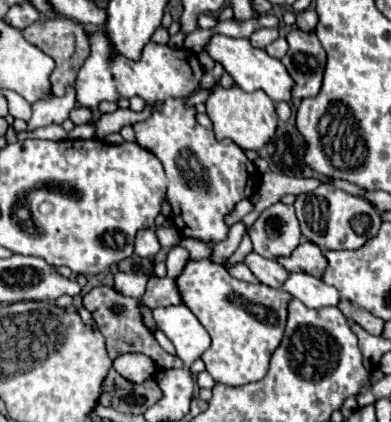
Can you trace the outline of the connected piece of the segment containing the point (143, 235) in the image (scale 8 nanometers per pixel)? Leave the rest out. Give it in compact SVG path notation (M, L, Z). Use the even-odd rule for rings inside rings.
M140 229L136 233L134 253L140 257L156 257L160 253L160 243L156 237L156 229Z

